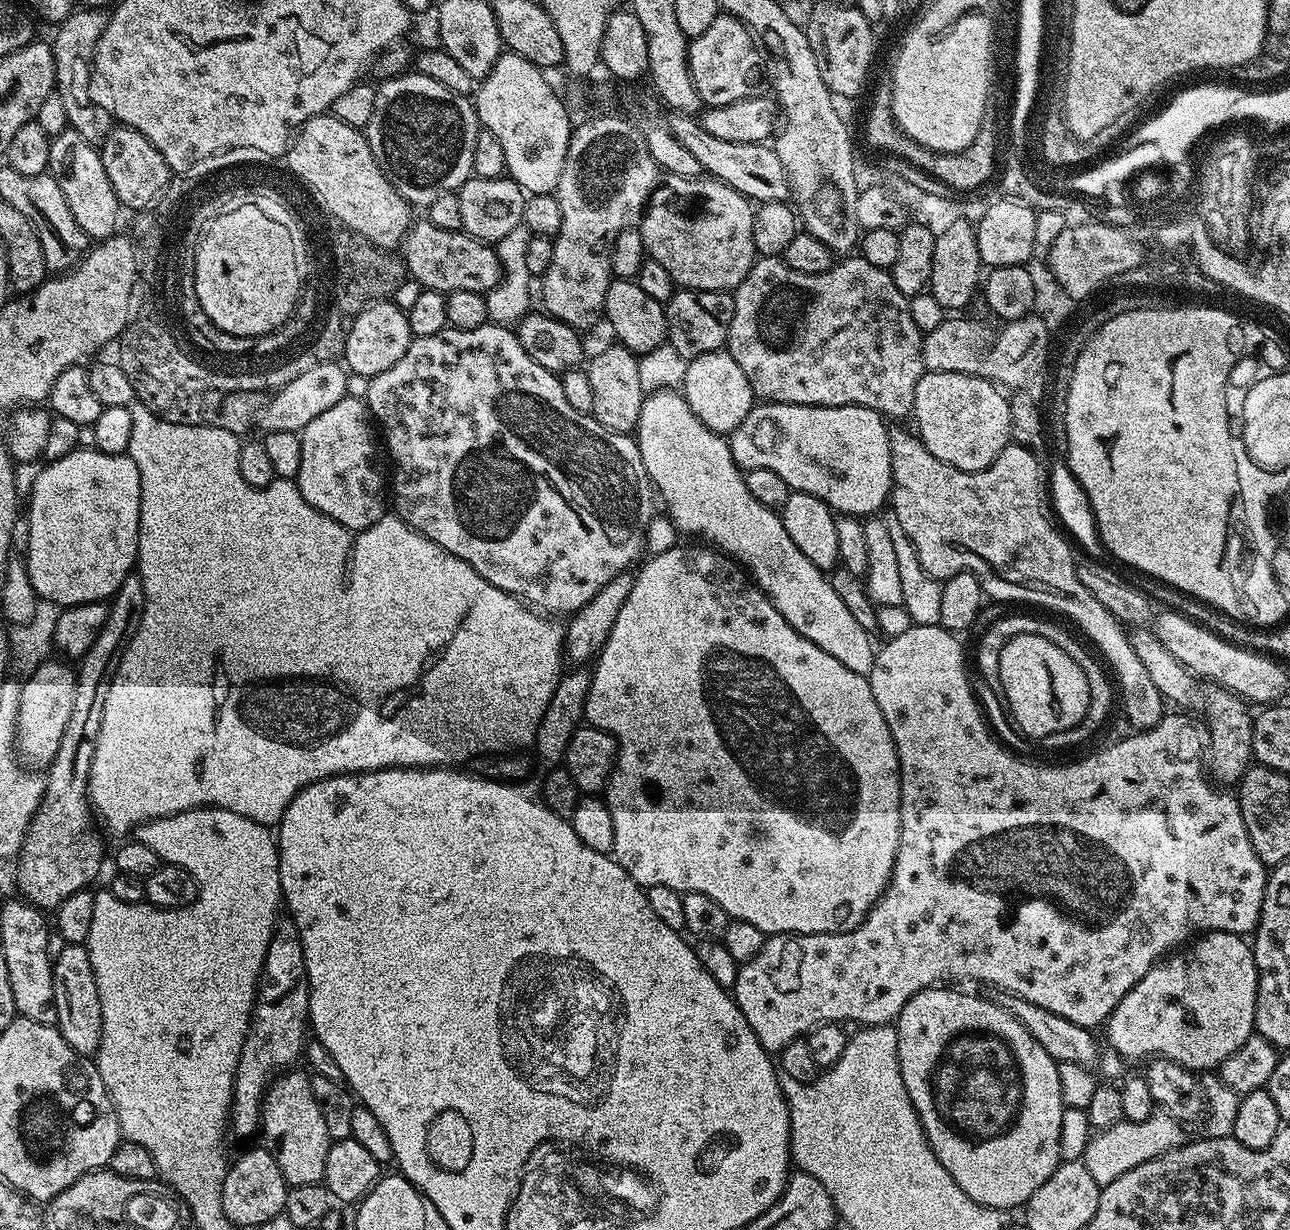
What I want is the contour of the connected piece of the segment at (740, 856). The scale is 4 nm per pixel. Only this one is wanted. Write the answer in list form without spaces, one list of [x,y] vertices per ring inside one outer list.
[[[680,546],[658,553],[651,558],[645,559],[639,565],[640,573],[635,573],[633,589],[626,598],[625,605],[618,613],[617,621],[610,630],[609,638],[595,657],[594,666],[591,669],[591,684],[589,694],[585,700],[584,717],[591,727],[600,728],[609,732],[616,740],[618,751],[614,761],[612,775],[609,776],[606,785],[606,803],[610,810],[610,818],[614,818],[614,846],[611,855],[616,863],[626,870],[628,880],[631,883],[641,884],[645,889],[650,886],[670,886],[678,893],[697,892],[706,894],[706,898],[714,898],[722,910],[726,910],[729,918],[750,922],[758,926],[766,934],[795,934],[805,936],[815,932],[852,932],[868,917],[872,905],[880,899],[884,889],[888,887],[894,862],[898,854],[898,838],[900,837],[900,759],[896,753],[896,743],[890,734],[890,726],[886,726],[886,718],[882,718],[882,710],[878,710],[878,702],[874,702],[874,694],[868,685],[867,676],[854,674],[854,670],[846,670],[838,658],[826,654],[826,650],[818,650],[814,642],[802,638],[782,614],[769,602],[767,596],[756,587],[755,583],[747,575],[741,576],[708,576],[716,568],[716,560],[708,552],[683,552]]]

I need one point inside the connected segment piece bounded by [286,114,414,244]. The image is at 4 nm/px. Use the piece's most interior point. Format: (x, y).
(335, 158)

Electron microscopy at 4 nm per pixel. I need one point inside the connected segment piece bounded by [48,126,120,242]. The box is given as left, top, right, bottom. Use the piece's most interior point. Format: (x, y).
(75, 163)

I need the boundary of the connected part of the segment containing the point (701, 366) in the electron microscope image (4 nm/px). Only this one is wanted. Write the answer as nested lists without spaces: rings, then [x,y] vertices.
[[[727,350],[707,352],[688,361],[686,378],[682,385],[684,401],[710,431],[731,434],[743,425],[746,414],[754,407],[752,387],[742,374],[742,366],[734,362]]]

